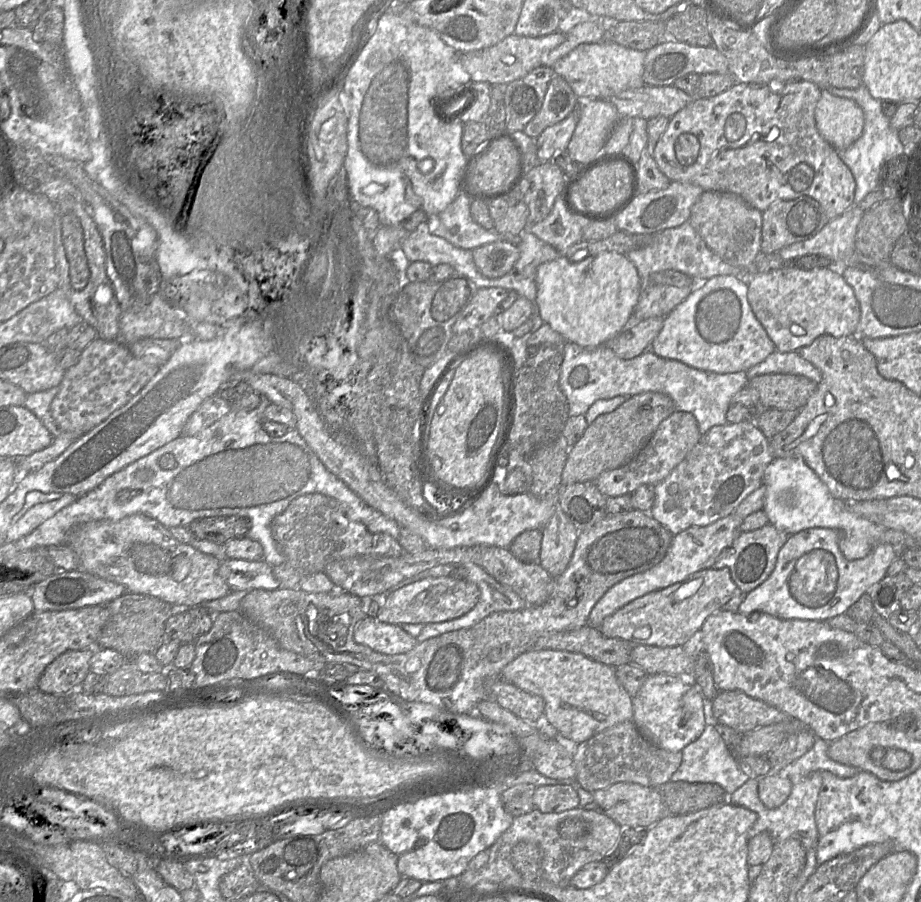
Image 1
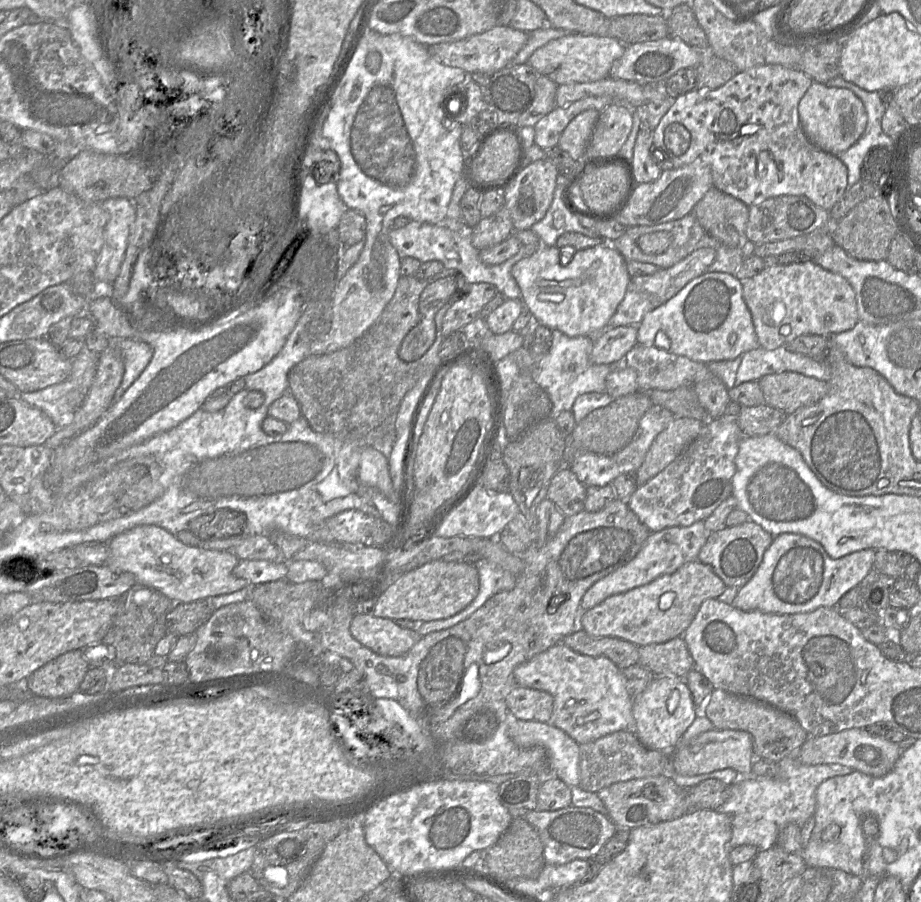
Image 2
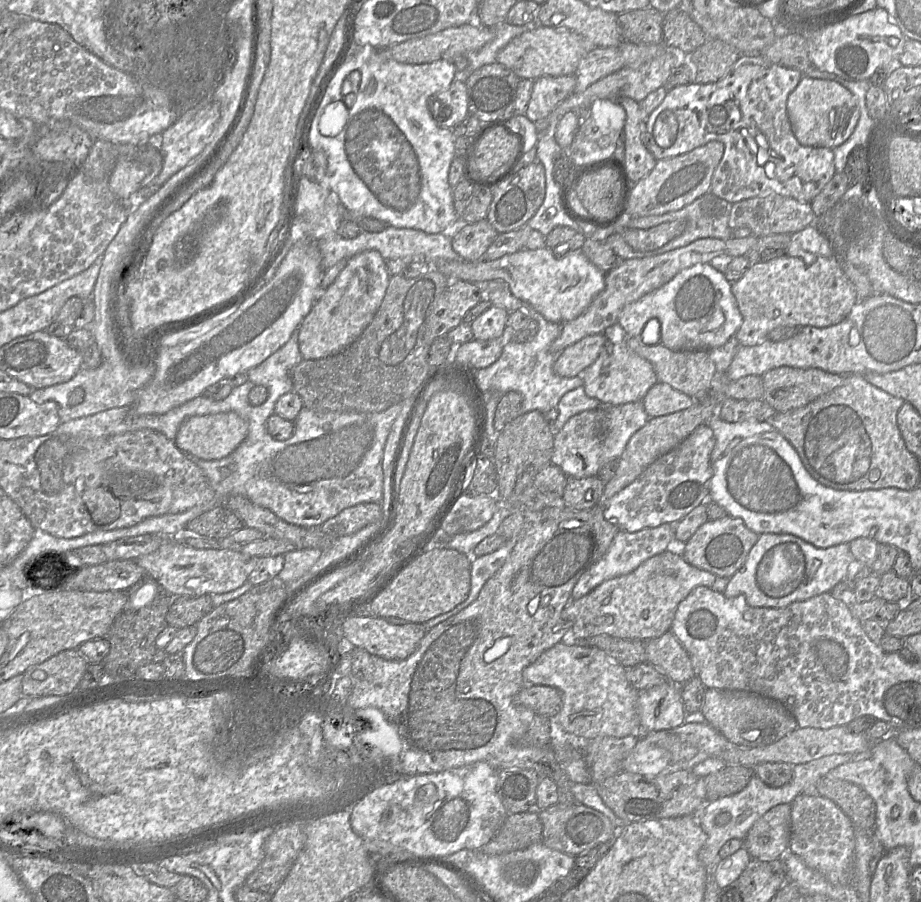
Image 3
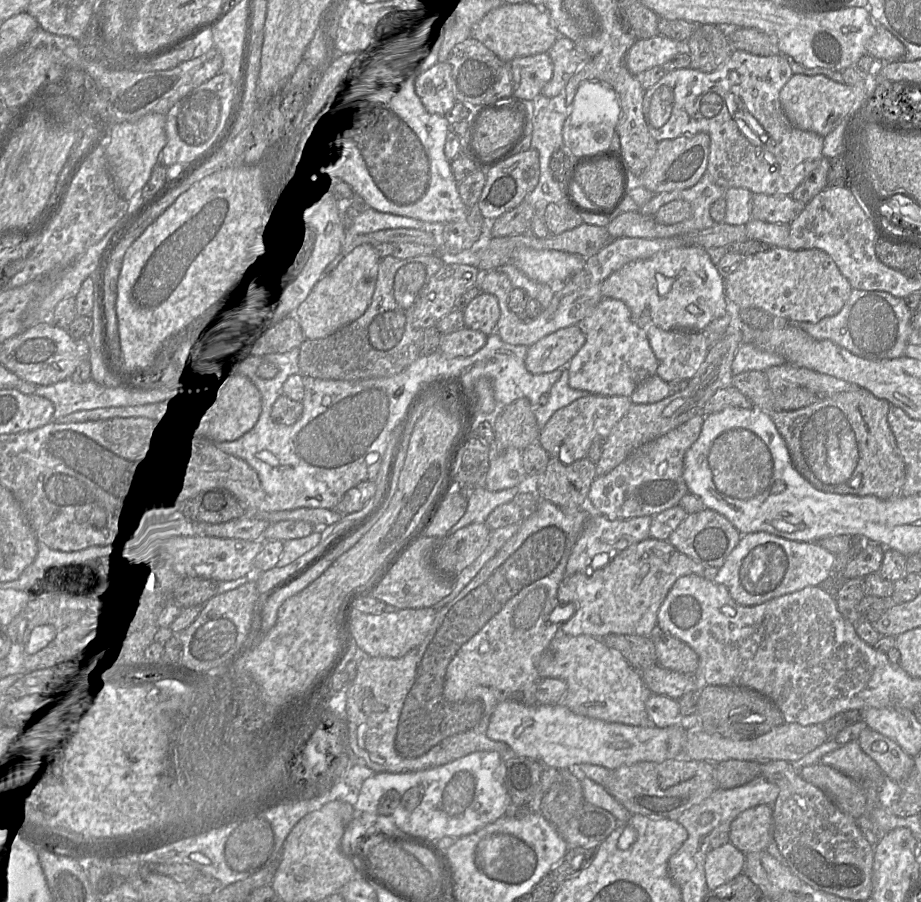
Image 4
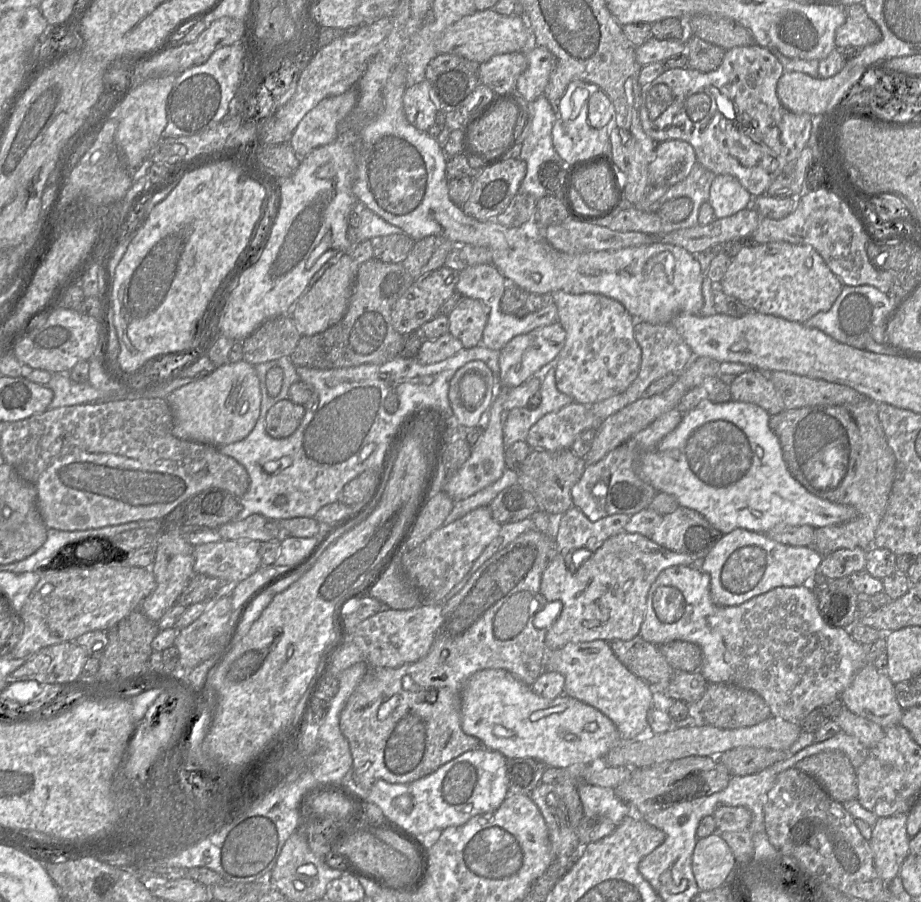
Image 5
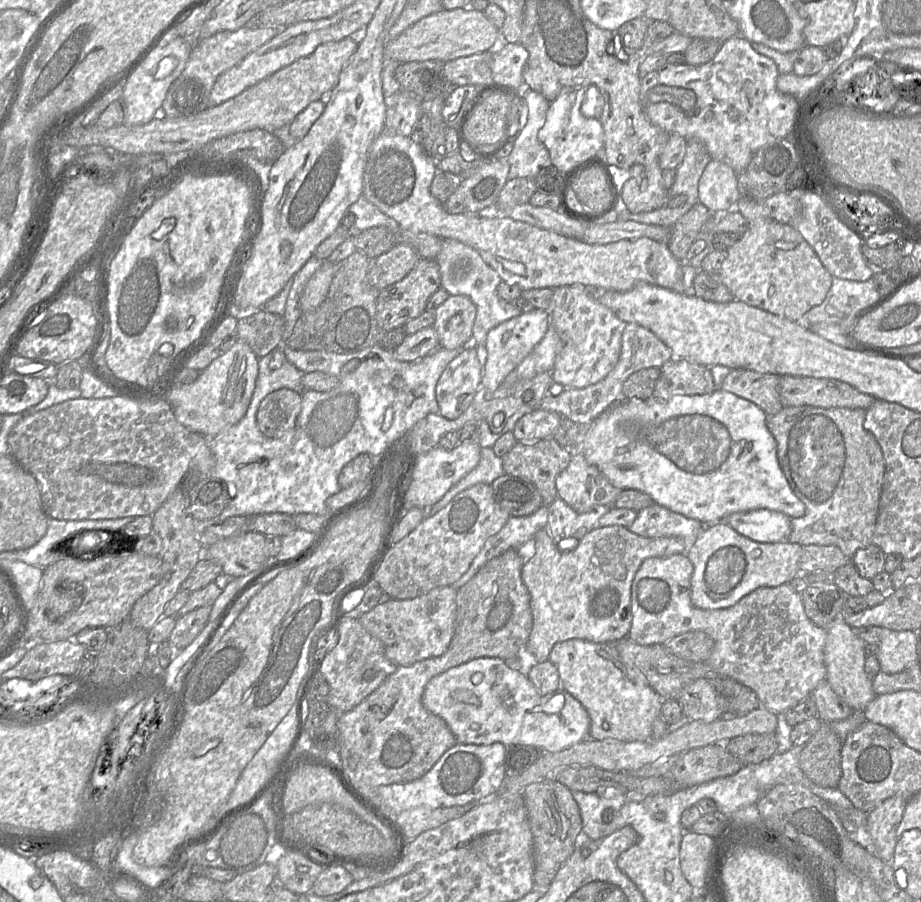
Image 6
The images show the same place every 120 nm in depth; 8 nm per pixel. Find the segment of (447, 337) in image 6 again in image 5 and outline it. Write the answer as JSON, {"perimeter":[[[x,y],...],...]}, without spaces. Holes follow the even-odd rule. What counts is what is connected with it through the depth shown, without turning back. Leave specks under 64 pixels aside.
{"perimeter":[[[462,297],[456,307],[448,314],[449,333],[459,339],[465,348],[479,346],[488,321],[489,308],[480,300]]]}

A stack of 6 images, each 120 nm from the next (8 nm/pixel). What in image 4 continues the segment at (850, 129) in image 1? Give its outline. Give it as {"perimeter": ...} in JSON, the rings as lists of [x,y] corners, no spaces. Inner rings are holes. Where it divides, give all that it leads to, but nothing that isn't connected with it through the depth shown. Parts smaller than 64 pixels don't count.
{"perimeter":[[[875,58],[869,68],[865,85],[864,82],[859,82],[849,86],[824,75],[793,74],[780,91],[782,110],[797,128],[825,137],[841,123],[846,123],[849,116],[872,94],[885,62],[887,61]]]}

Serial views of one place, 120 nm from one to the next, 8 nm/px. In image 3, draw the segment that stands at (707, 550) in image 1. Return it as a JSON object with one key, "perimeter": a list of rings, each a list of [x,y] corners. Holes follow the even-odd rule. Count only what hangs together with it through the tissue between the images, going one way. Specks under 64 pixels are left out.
{"perimeter":[[[662,524],[638,532],[619,530],[605,555],[585,572],[572,590],[572,599],[580,599],[604,581],[633,572],[647,559],[672,549],[675,542],[675,524]]]}

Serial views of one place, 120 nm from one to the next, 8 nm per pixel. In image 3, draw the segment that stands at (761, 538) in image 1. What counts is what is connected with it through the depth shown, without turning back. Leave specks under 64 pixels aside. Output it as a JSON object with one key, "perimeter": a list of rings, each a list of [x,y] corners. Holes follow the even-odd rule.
{"perimeter":[[[727,516],[721,519],[708,520],[685,543],[675,541],[670,550],[682,555],[686,561],[699,569],[712,572],[717,576],[730,578],[743,567],[759,536],[751,531],[741,518]]]}

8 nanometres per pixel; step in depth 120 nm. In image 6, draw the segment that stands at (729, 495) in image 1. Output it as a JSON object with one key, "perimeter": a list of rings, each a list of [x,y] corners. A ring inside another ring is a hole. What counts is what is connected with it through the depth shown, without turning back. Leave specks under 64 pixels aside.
{"perimeter":[[[572,453],[569,465],[556,477],[555,480],[558,498],[578,512],[590,511],[597,505],[614,507],[614,503],[623,491],[615,487],[594,465],[589,464],[580,453]]]}

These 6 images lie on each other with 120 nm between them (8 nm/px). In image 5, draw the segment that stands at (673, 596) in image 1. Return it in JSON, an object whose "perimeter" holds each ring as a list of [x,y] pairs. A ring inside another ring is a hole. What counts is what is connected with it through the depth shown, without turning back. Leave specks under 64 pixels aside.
{"perimeter":[[[623,532],[612,536],[605,540],[603,544],[596,550],[593,551],[591,556],[586,559],[575,571],[570,570],[566,567],[565,558],[558,552],[549,562],[548,566],[544,570],[541,578],[541,592],[549,603],[554,601],[561,603],[561,610],[559,614],[554,618],[554,620],[550,623],[547,622],[546,627],[546,637],[545,637],[545,645],[548,651],[556,650],[568,643],[579,643],[579,642],[587,642],[592,640],[604,640],[606,642],[611,642],[613,640],[630,640],[639,635],[641,625],[643,623],[645,612],[647,608],[647,596],[650,590],[651,585],[654,583],[658,575],[665,570],[666,568],[678,565],[691,565],[695,559],[693,559],[688,554],[675,552],[669,550],[658,543],[652,541],[649,537],[643,536],[637,533]]]}

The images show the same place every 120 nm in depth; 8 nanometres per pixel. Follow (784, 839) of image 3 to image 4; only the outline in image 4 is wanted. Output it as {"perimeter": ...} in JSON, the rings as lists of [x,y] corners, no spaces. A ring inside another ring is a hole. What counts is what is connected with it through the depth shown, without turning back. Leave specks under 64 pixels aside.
{"perimeter":[[[759,805],[739,814],[731,823],[729,842],[744,855],[766,851],[773,839],[773,808]]]}

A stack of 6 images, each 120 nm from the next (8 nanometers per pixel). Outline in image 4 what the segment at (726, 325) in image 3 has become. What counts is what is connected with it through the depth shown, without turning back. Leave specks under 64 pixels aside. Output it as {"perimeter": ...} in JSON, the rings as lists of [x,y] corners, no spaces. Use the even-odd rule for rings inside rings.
{"perimeter":[[[676,248],[636,260],[607,277],[601,285],[602,298],[621,301],[637,327],[656,326],[664,331],[704,331],[708,325],[729,313],[725,282],[706,250]]]}

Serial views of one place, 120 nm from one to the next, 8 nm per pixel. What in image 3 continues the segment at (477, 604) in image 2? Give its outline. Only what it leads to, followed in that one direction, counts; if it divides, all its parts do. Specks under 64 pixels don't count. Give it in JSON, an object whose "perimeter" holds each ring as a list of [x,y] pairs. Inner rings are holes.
{"perimeter":[[[507,541],[492,553],[472,557],[471,587],[467,598],[451,611],[440,614],[422,623],[424,627],[429,630],[470,605],[478,597],[484,584],[504,565],[511,551],[511,543],[512,542]]]}

